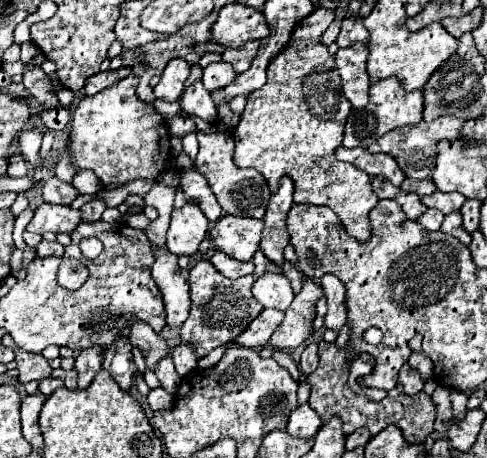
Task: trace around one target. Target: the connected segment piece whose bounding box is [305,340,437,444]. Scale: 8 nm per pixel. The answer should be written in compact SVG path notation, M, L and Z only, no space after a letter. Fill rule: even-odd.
M325 340L319 342L319 366L315 372L311 372L307 376L305 382L311 384L311 398L309 404L313 406L313 410L317 410L317 414L321 416L323 422L329 422L333 416L339 416L343 420L343 432L349 436L351 432L355 432L357 428L367 428L373 436L379 434L383 428L387 428L389 424L395 424L397 428L401 428L403 436L407 442L425 442L425 438L433 432L433 422L435 422L435 404L433 400L425 394L419 392L417 396L407 396L399 386L395 386L385 400L381 402L373 402L367 396L359 396L353 394L351 388L347 386L347 376L349 376L349 356L347 356L347 346L339 348L337 344L327 344Z

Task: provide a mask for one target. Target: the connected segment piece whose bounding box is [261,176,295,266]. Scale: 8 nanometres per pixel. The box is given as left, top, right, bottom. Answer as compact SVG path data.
M281 178L277 194L271 196L267 212L265 212L265 230L263 230L263 240L261 240L261 250L263 254L281 266L285 262L283 250L289 244L289 232L285 228L285 216L289 208L293 206L293 182L291 178Z

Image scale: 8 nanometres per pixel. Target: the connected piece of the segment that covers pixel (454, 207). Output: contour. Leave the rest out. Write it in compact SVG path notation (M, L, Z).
M435 190L433 194L421 198L421 202L423 202L427 208L437 208L437 210L441 210L443 214L457 212L465 200L467 200L467 198L461 196L461 194L445 194L445 192L439 192L439 190Z

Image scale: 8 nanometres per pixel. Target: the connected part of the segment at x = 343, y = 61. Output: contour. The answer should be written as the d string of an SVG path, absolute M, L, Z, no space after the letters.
M357 42L349 48L339 48L335 54L337 70L343 80L343 94L353 104L353 108L365 108L369 100L369 74L367 74L367 58L369 50L365 44Z

